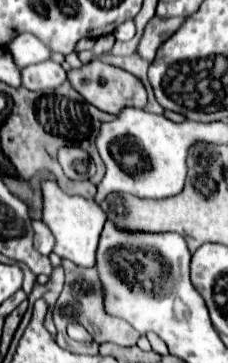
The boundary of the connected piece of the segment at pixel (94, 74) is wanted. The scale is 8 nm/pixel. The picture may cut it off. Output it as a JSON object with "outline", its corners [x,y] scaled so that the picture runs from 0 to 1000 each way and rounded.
{"outline":[[[404,163],[395,174],[360,179],[351,190],[307,190],[298,196],[298,223],[316,229],[316,240],[412,295],[430,295],[439,306],[491,311],[509,317],[526,306],[526,295],[632,295],[640,289],[640,245],[614,229],[614,218],[596,218],[579,201],[465,179],[439,163]]]}

